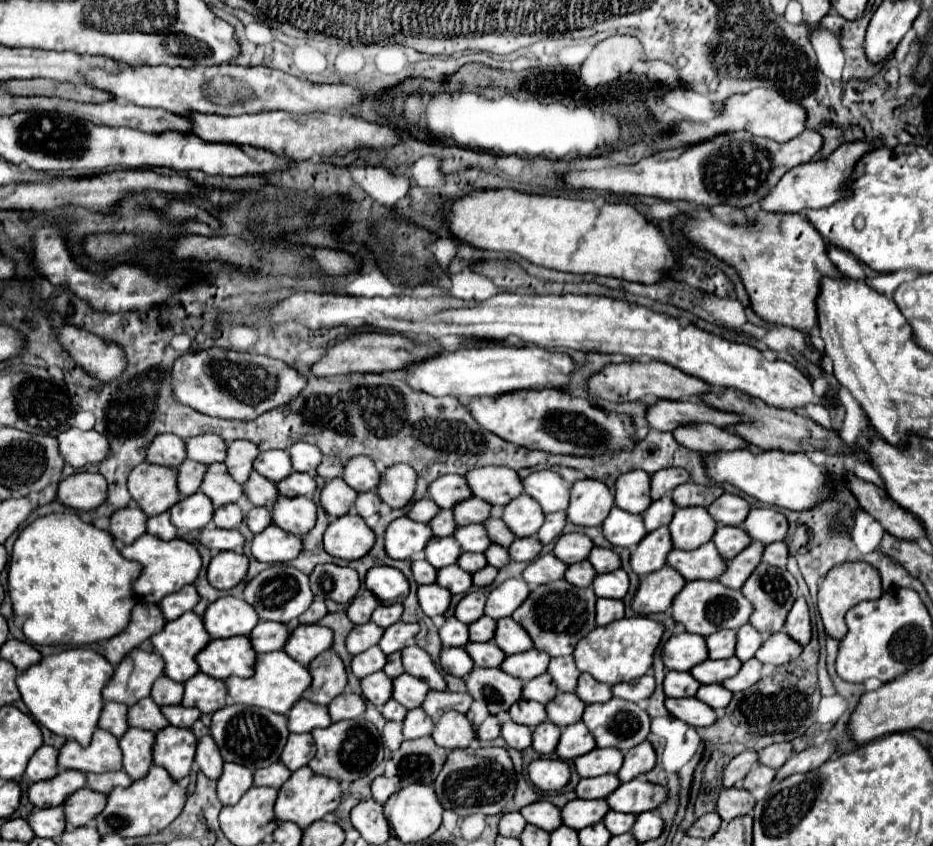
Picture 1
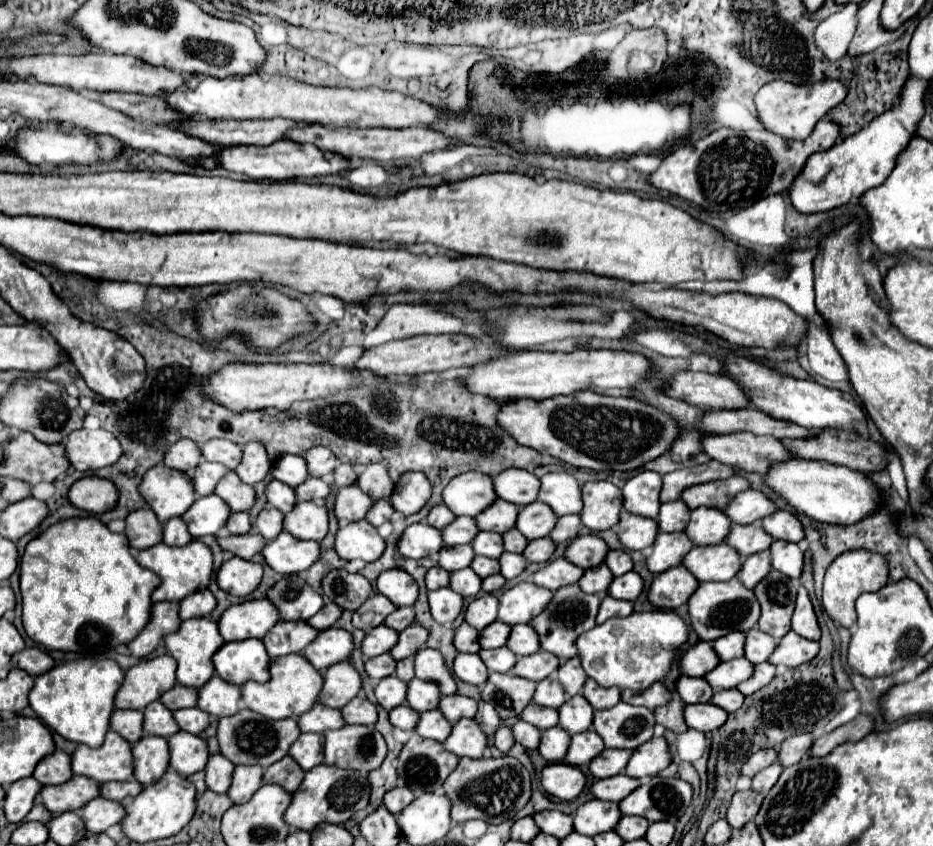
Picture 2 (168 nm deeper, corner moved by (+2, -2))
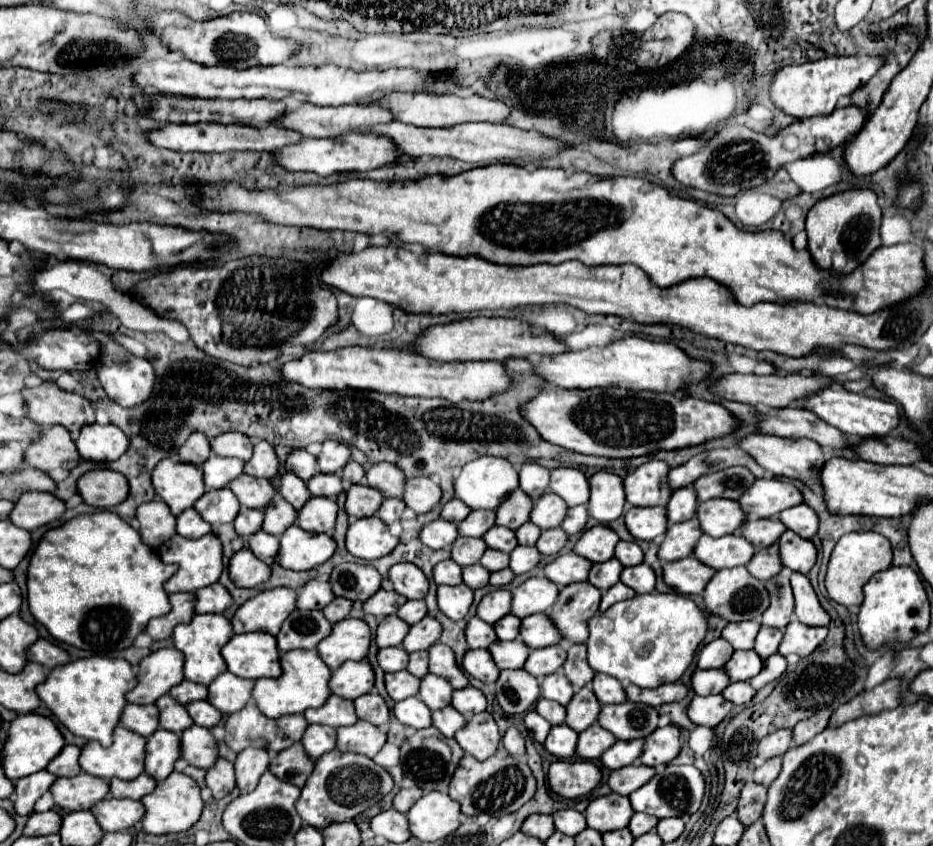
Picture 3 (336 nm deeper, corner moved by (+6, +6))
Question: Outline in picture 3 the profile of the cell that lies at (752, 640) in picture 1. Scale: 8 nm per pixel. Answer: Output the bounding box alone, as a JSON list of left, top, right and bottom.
[753,626,783,658]

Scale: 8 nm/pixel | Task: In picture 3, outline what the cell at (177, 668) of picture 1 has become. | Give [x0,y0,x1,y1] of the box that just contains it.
[173,614,233,686]

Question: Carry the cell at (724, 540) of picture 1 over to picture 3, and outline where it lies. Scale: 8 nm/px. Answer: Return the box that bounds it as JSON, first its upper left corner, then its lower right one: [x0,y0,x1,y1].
[739,518,787,550]

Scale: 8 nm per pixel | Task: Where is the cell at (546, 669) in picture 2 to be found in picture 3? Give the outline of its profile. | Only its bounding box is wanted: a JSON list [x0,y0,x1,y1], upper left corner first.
[525,644,567,678]

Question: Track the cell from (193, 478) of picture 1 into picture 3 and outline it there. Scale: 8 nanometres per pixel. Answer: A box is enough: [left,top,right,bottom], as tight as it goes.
[203,456,243,490]

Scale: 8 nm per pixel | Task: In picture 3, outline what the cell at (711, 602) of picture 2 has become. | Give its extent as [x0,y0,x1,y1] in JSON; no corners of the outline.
[703,566,769,622]

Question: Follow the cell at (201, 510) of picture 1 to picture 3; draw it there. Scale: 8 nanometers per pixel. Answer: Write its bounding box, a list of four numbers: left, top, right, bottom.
[193,488,239,524]

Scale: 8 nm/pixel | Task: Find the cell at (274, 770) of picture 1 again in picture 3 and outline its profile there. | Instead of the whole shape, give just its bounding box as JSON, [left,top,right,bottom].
[269,742,313,788]

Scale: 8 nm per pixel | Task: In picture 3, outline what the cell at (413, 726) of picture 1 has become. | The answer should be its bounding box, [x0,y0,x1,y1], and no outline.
[431,706,467,738]

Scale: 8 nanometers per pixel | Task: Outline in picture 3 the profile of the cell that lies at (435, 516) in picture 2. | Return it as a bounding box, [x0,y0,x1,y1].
[441,498,471,522]

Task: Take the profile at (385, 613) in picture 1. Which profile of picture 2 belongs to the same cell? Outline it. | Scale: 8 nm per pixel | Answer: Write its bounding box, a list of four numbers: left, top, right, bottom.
[385,608,415,632]

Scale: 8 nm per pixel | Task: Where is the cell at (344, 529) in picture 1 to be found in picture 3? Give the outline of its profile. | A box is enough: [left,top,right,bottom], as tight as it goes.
[345,516,399,560]

